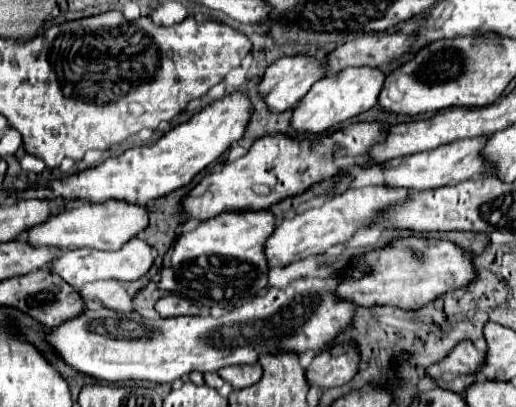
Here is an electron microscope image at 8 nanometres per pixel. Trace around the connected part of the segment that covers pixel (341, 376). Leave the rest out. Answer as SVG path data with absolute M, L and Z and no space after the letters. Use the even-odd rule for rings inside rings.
M339 344L315 356L305 372L305 378L311 386L327 390L347 384L357 374L357 370L359 370L359 354L355 346Z

